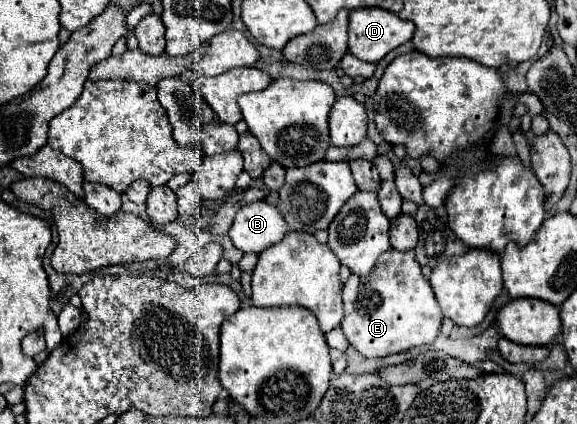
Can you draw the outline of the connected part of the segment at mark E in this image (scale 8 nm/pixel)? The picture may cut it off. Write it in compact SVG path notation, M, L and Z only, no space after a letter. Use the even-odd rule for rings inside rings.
M388 250L378 258L376 266L364 278L364 282L362 276L350 274L342 290L342 300L342 332L350 346L354 346L366 358L406 352L414 346L434 342L444 318L430 282L420 274L420 264L414 258L414 250Z

